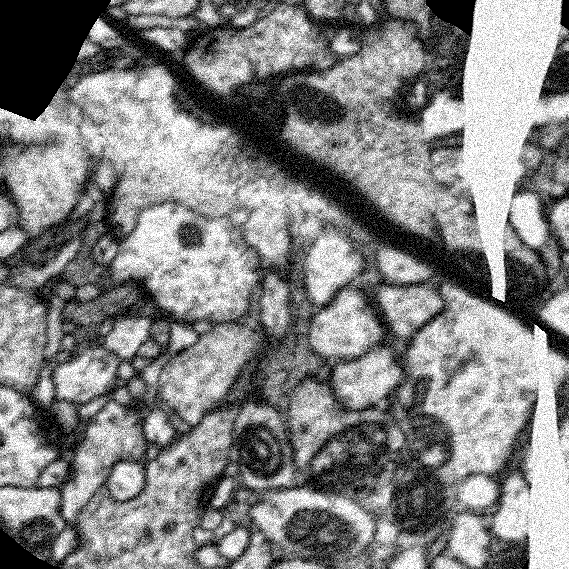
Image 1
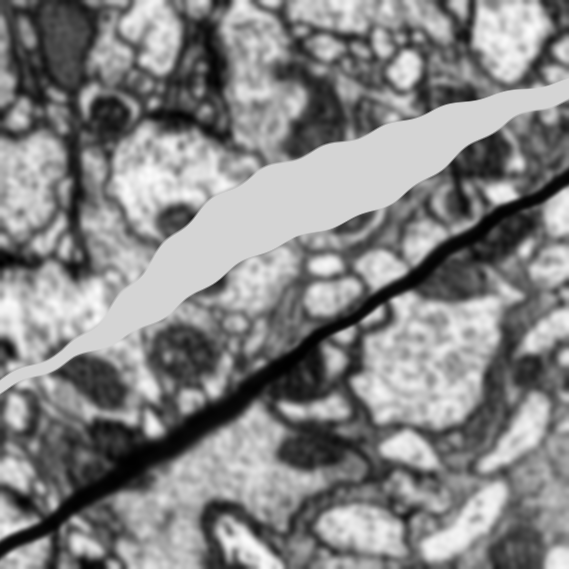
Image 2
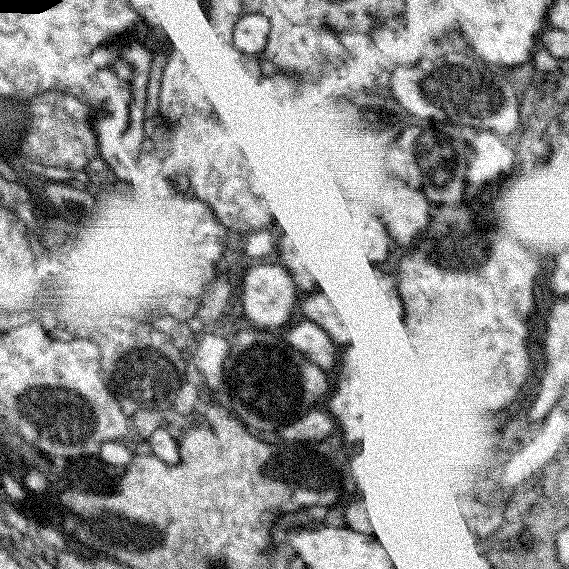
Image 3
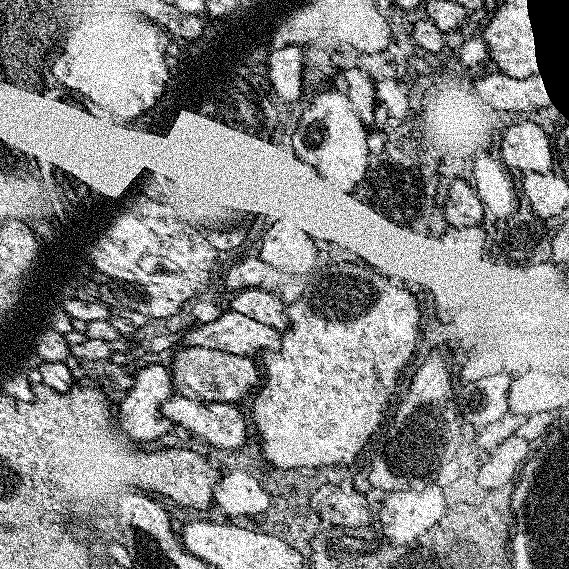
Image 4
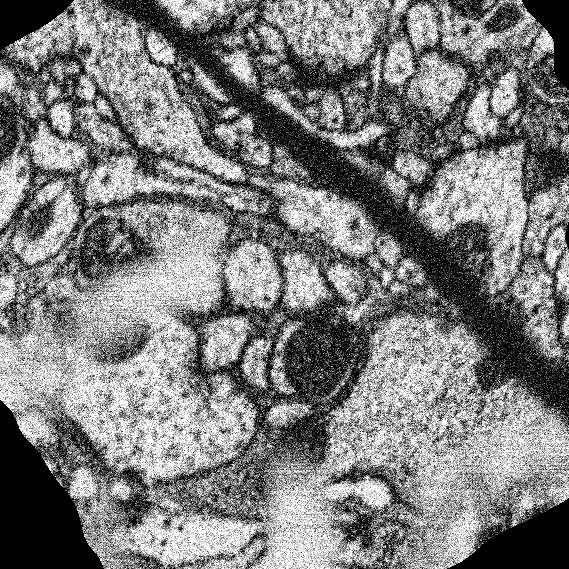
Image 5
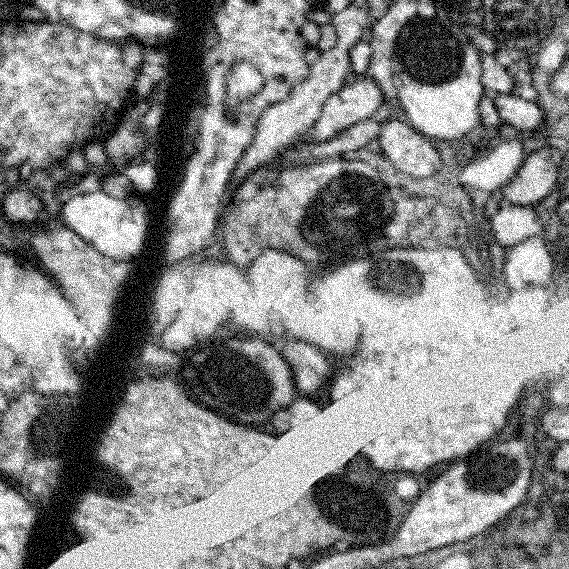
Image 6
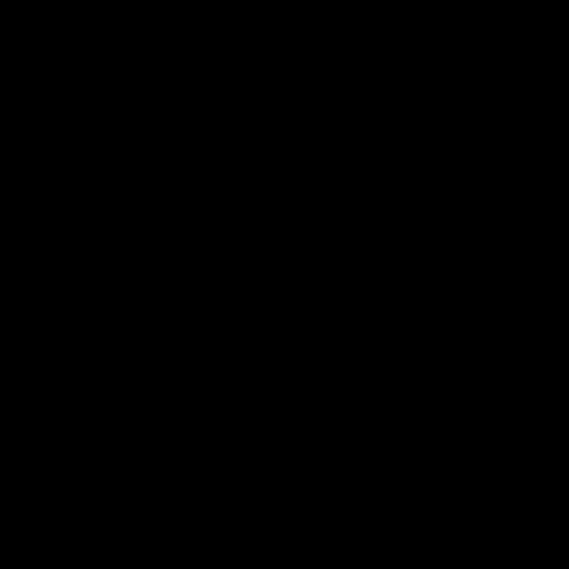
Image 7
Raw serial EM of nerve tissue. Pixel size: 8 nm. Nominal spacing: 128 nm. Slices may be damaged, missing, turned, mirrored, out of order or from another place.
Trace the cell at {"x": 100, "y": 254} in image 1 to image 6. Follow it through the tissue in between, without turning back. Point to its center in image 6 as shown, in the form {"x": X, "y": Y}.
{"x": 75, "y": 163}

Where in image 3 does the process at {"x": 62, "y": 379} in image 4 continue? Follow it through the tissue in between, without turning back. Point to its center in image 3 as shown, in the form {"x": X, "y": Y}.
{"x": 164, "y": 448}

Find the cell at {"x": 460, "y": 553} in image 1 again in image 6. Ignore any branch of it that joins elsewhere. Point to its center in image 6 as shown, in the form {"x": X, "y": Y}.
{"x": 512, "y": 226}

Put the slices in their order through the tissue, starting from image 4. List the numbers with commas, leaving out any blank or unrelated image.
4, 2, 3, 1, 5, 6

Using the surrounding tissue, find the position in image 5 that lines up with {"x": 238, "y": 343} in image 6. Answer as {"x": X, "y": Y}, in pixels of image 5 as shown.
{"x": 288, "y": 335}

